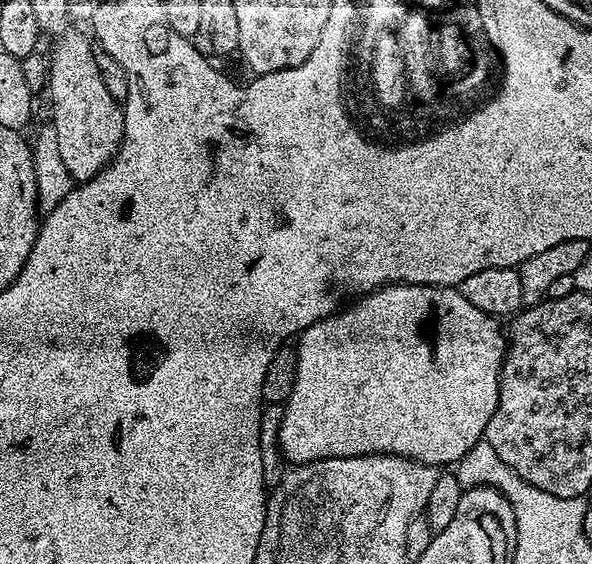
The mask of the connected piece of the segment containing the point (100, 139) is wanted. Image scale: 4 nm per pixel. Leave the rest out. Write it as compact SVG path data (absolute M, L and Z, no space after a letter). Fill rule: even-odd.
M69 29L55 40L56 48L53 49L52 55L50 54L46 88L46 95L52 98L50 126L52 132L56 134L56 153L62 157L70 177L77 184L93 179L116 156L124 139L124 109L121 100L110 97L110 92L102 82L102 73L98 73L93 40L85 35L75 29Z

